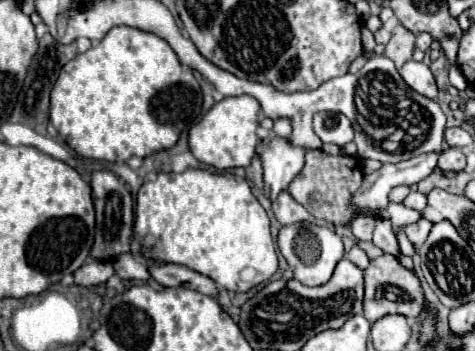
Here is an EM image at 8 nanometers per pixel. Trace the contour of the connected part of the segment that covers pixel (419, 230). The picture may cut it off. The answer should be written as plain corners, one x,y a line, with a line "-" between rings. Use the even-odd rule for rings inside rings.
422,217
418,223
408,225
408,227
404,229
404,233
406,233
406,237
410,239
410,243
412,243
412,245
418,249
418,247
420,247
420,245
426,241
430,227
432,227
432,223
430,223
430,221
426,221
426,219

